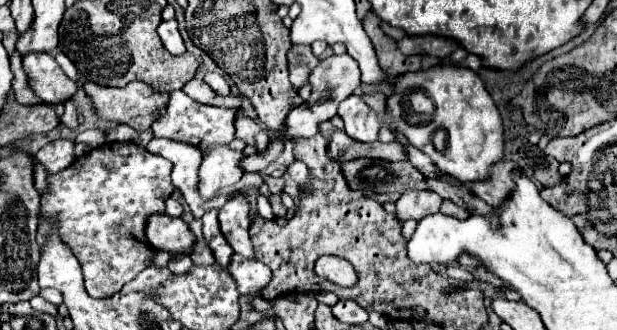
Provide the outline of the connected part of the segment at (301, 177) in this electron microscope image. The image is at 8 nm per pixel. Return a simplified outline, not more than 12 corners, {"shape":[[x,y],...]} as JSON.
{"shape":[[299,160],[287,166],[289,176],[303,192],[311,192],[309,170]]}

